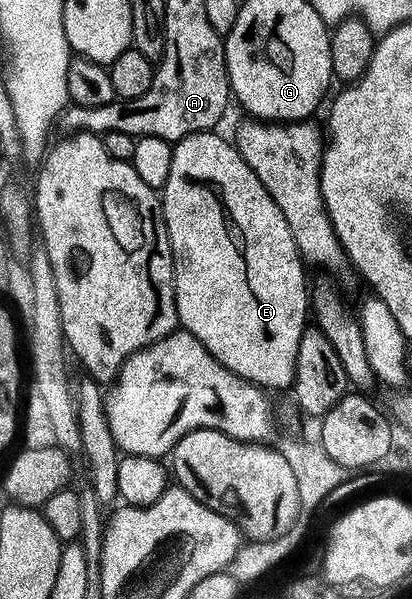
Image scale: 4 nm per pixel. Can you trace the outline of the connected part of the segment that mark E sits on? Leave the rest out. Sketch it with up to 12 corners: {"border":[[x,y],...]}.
{"border":[[216,131],[160,189],[180,327],[293,383],[311,296],[287,218]]}

